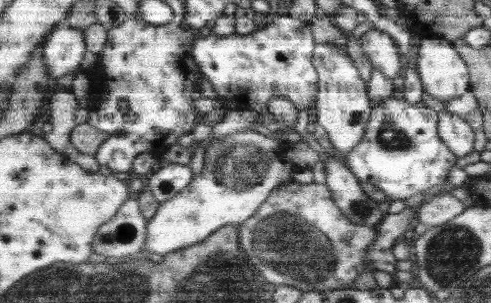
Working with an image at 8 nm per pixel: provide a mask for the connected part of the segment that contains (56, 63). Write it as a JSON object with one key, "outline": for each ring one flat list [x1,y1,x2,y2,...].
{"outline":[[69,24,59,27,46,43,46,65,50,68,51,78,57,82,81,69,86,57,86,31]]}

